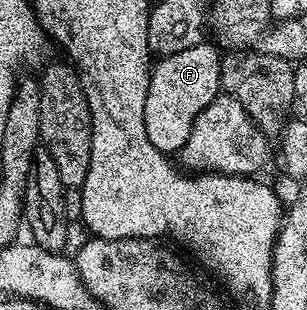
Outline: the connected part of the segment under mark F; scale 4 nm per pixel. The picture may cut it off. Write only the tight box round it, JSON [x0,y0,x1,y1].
[144,40,221,155]

